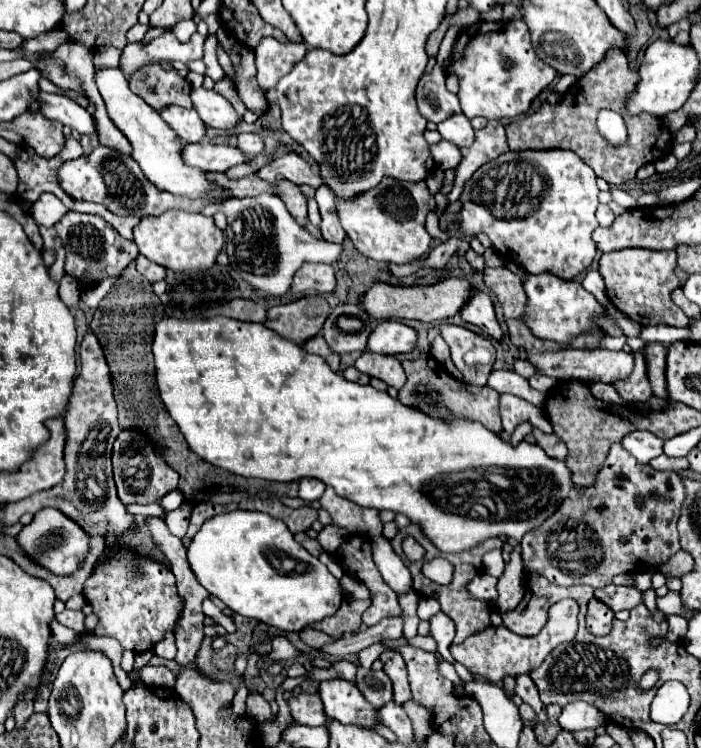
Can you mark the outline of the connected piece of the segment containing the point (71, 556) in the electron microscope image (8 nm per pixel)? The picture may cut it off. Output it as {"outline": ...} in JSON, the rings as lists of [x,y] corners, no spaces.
{"outline":[[[44,508],[34,514],[34,520],[24,526],[24,530],[18,534],[18,544],[22,550],[36,560],[40,566],[48,568],[54,574],[72,574],[78,564],[84,560],[84,554],[88,550],[88,534],[72,522],[68,516],[64,516],[56,508]]]}

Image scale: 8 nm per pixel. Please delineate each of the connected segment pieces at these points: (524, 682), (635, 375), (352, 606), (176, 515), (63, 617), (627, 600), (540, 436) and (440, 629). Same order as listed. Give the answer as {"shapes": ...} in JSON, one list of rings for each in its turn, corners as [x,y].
{"shapes":[[[[522,674],[516,676],[516,688],[518,688],[518,696],[520,696],[526,704],[530,704],[530,706],[534,708],[538,721],[546,722],[546,720],[548,720],[546,707],[540,702],[540,696],[538,696],[538,690],[536,690],[532,678],[530,678],[528,674],[526,674],[526,676],[522,676]]],[[[644,350],[634,352],[634,370],[622,382],[612,382],[616,392],[634,404],[644,404],[652,398],[652,386],[648,382],[648,370],[644,362]]],[[[344,596],[344,602],[340,604],[338,614],[334,614],[332,618],[324,618],[320,622],[314,622],[312,628],[320,630],[332,638],[342,638],[344,634],[358,632],[358,628],[362,626],[362,614],[368,606],[370,606],[368,598],[358,600],[352,596]]],[[[182,504],[178,510],[174,510],[174,512],[170,512],[166,516],[166,524],[168,524],[168,528],[170,528],[170,532],[174,536],[178,536],[178,538],[186,536],[190,514],[192,514],[192,506],[190,504]]],[[[64,610],[62,614],[56,616],[60,624],[72,628],[74,632],[84,632],[84,614],[80,610]]],[[[608,584],[606,588],[596,590],[596,598],[604,602],[612,612],[632,610],[642,602],[638,588],[626,588],[626,586],[614,586],[614,584]]],[[[532,430],[532,434],[534,434],[536,444],[538,444],[548,456],[552,456],[552,458],[560,458],[560,460],[566,460],[568,450],[566,450],[564,442],[562,442],[556,434],[544,434],[544,432],[540,432],[540,430]]],[[[438,612],[438,614],[434,614],[434,616],[430,618],[430,626],[432,626],[430,634],[432,634],[432,638],[438,642],[438,652],[440,652],[440,656],[442,656],[444,660],[446,660],[446,656],[450,658],[448,648],[450,648],[450,644],[452,644],[452,640],[454,640],[456,624],[454,624],[452,618],[448,618],[444,612]]]]}

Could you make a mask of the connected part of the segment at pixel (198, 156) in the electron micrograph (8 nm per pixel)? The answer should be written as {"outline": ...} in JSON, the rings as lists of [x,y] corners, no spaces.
{"outline":[[[184,144],[182,158],[188,166],[196,166],[204,172],[226,172],[248,160],[244,152],[228,144]]]}

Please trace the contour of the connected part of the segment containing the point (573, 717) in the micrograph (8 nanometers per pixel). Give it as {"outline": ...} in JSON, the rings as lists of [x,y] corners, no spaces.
{"outline":[[[570,702],[562,708],[562,714],[558,716],[558,722],[564,730],[576,732],[576,730],[596,730],[598,726],[606,724],[606,716],[596,710],[596,706],[588,702]]]}

